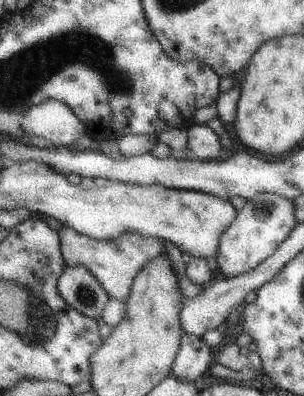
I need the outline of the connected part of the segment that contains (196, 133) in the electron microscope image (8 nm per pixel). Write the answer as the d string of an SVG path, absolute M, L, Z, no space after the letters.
M192 125L187 129L187 147L194 159L208 161L220 156L222 144L220 138L208 125Z

